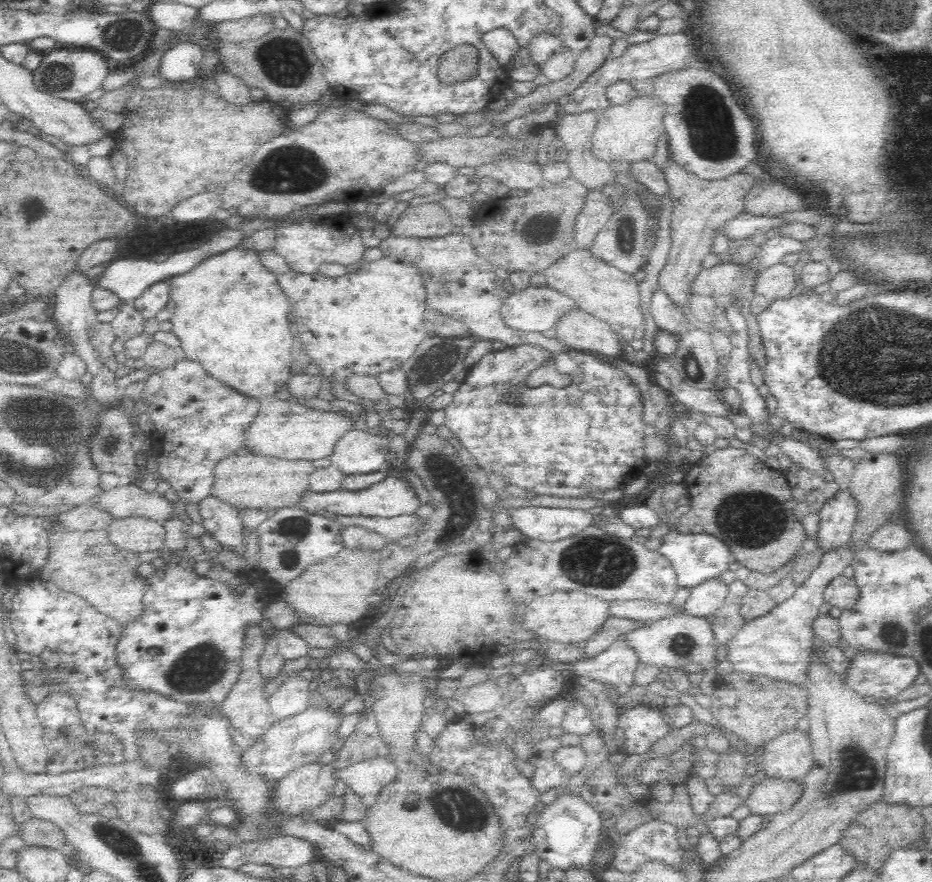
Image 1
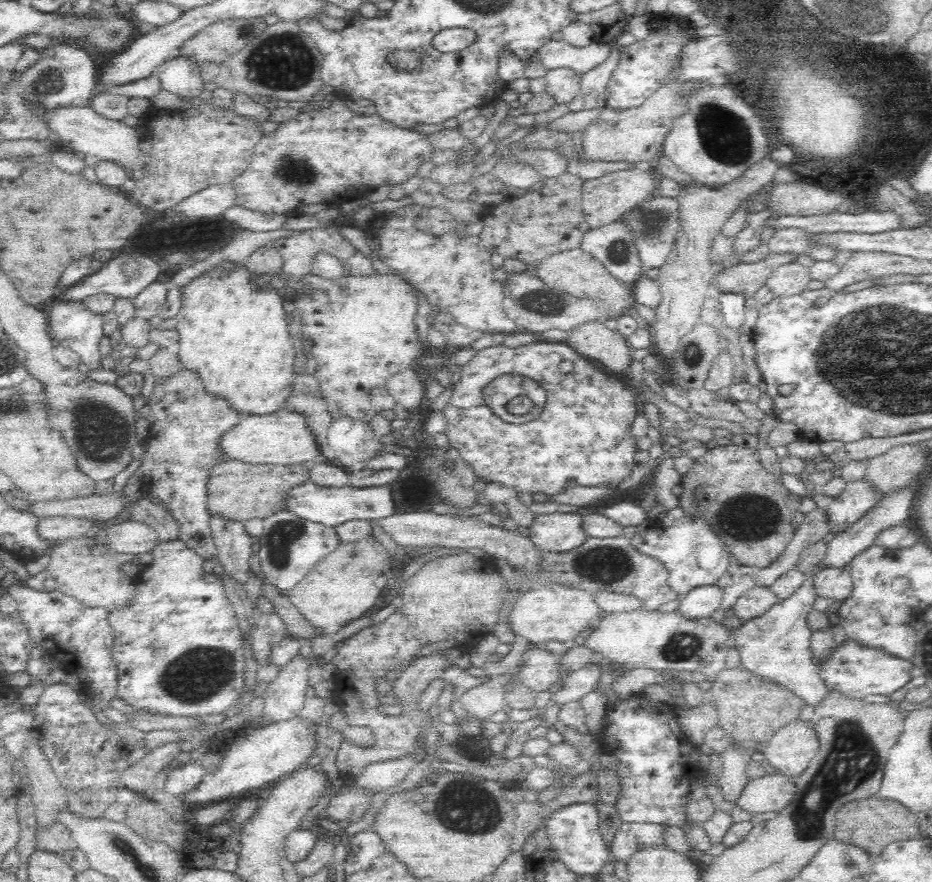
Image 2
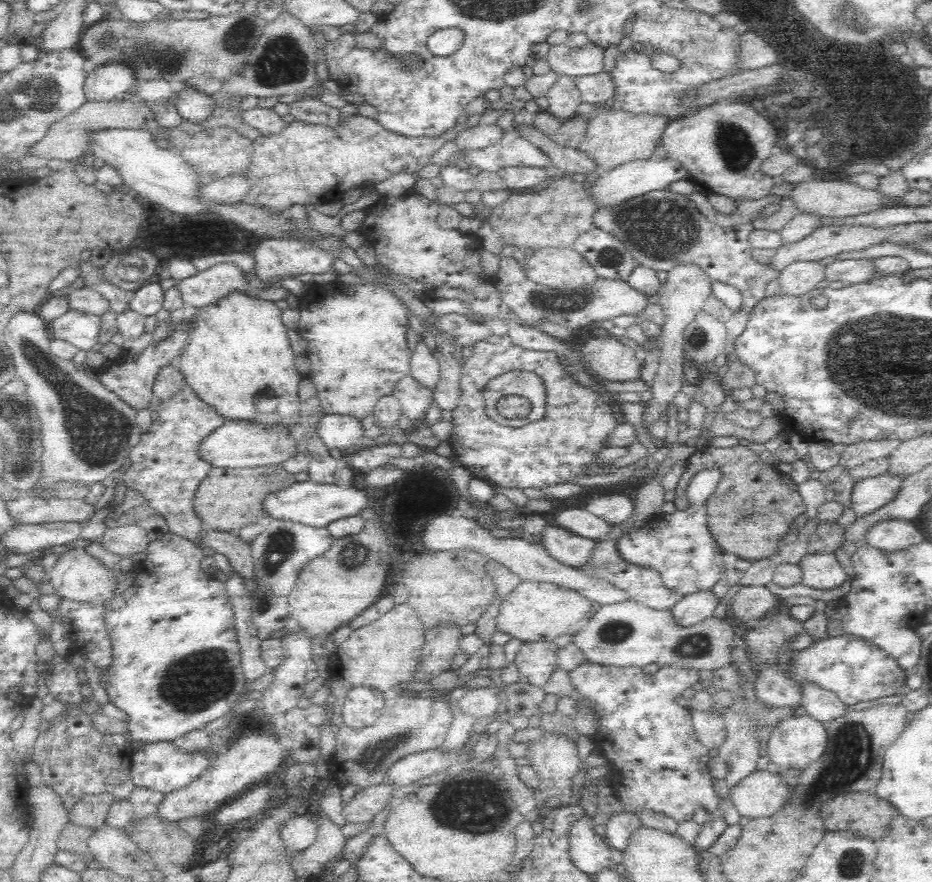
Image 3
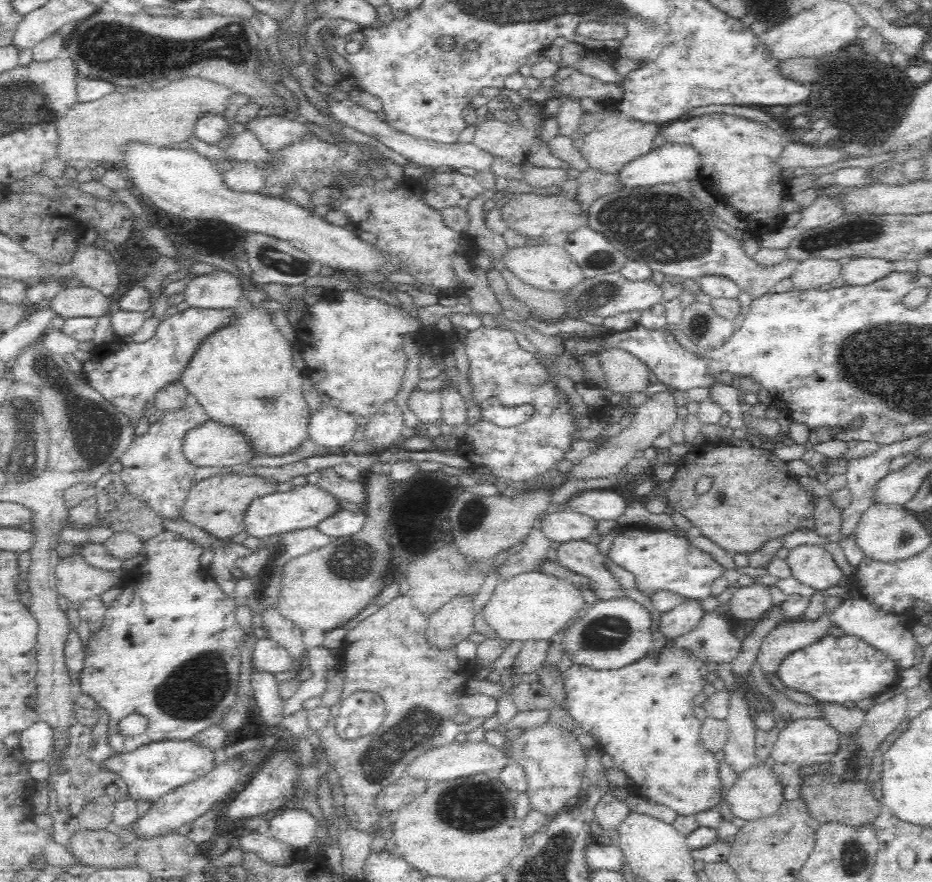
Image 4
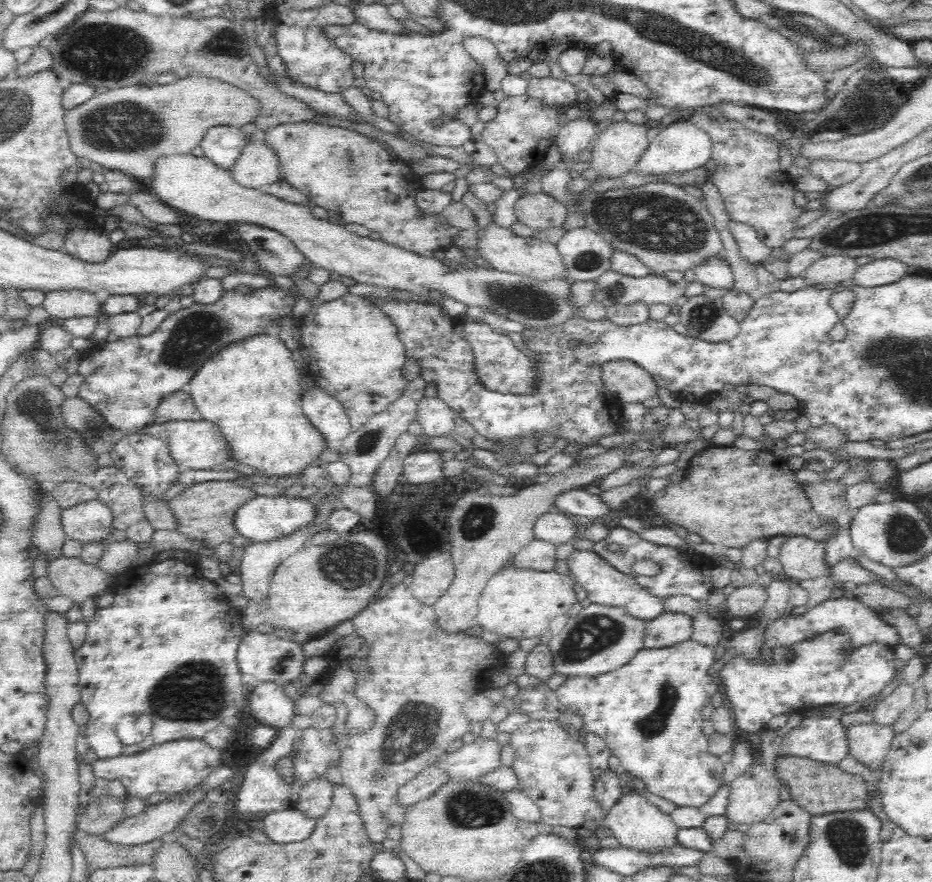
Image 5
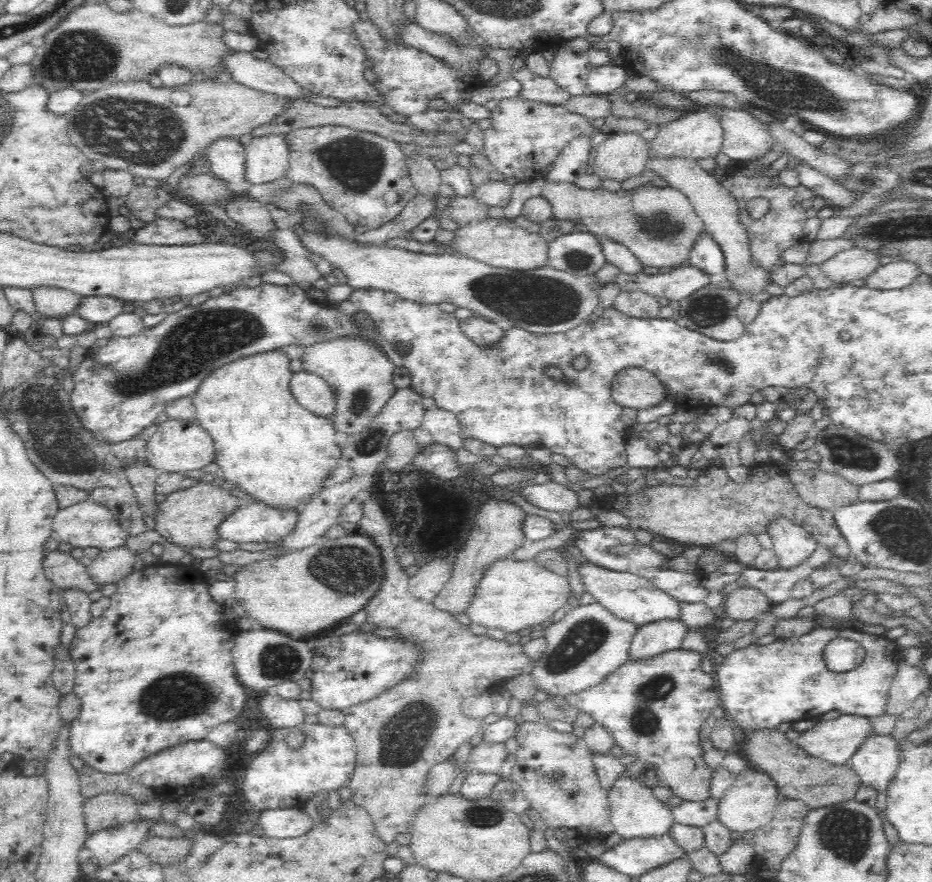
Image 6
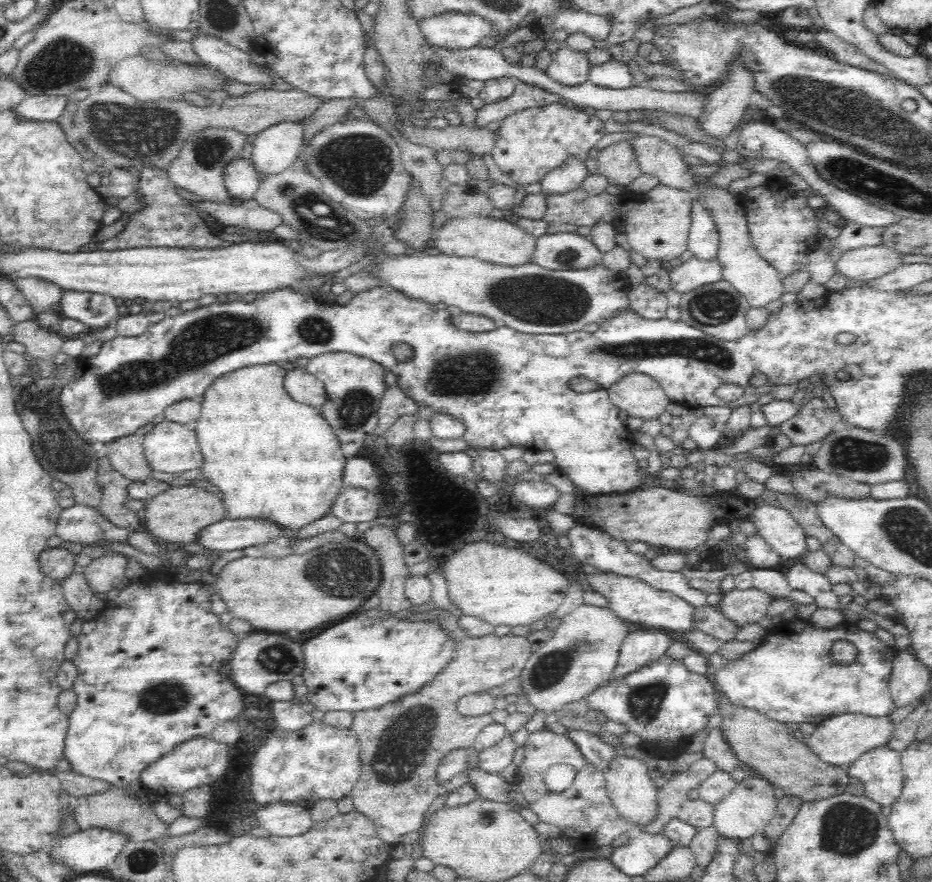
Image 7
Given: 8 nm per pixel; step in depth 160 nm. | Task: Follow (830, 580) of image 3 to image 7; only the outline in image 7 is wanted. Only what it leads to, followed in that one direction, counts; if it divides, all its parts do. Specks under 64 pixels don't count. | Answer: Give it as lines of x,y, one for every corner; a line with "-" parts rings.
760,506
752,512
751,521
755,524
759,535
778,553
783,565
798,562
809,551
806,547
807,534
786,510
774,506

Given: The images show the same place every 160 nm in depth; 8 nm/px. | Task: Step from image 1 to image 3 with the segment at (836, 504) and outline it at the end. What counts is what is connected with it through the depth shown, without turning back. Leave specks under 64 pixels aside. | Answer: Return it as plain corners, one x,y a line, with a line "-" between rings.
884,474
855,482
851,493
853,515
864,517
894,501
901,490
900,477

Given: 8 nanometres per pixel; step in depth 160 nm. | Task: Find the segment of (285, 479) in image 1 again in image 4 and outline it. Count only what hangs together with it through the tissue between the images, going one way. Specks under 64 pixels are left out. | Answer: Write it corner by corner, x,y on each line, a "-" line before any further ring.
240,468
234,474
218,474
195,482
182,508
181,518
216,538
231,538
244,532
244,517
250,504
258,498
273,494
279,485
278,482
245,471
247,468

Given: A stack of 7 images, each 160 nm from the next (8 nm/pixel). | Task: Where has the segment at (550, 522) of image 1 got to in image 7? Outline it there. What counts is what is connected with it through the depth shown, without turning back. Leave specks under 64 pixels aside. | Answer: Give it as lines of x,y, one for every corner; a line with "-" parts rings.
613,573
590,574
582,579
586,588
604,596
608,608
627,623
680,632
692,631
694,607
675,594
658,590
638,578

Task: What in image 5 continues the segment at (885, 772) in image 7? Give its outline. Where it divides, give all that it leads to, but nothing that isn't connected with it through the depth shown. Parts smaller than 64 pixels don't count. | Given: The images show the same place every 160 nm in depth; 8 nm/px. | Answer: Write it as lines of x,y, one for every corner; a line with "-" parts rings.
874,722
849,724
846,727
847,752
871,770
879,770
890,750
896,732
893,727

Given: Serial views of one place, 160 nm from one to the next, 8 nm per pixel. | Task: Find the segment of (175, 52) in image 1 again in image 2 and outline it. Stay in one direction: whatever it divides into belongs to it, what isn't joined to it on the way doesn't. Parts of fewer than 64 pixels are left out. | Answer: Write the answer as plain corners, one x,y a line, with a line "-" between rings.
174,55
168,58
158,72
161,89
172,92
189,102
196,96
199,101
203,90
203,78
199,71
199,63
187,56

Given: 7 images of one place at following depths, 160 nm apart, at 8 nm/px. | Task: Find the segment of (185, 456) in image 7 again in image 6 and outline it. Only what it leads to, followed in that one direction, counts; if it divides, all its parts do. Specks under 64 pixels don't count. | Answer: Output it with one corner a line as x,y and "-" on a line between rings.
167,419
156,426
156,432
148,439
148,463
159,473
185,473
204,469
216,460
214,439
200,424
193,420

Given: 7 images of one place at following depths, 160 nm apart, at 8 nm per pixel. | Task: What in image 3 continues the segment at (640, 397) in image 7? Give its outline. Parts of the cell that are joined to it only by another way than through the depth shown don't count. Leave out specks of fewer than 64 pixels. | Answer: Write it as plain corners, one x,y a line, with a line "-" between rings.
602,335
588,338
579,352
596,379
626,382
639,378
641,364
634,356
635,352
616,337

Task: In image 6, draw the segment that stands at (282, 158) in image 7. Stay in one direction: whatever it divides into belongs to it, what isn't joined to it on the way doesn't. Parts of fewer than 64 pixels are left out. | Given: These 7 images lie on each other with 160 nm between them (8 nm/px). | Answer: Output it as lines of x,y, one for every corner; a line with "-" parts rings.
281,134
254,137
245,146
244,180
253,184
274,182
285,176
289,150

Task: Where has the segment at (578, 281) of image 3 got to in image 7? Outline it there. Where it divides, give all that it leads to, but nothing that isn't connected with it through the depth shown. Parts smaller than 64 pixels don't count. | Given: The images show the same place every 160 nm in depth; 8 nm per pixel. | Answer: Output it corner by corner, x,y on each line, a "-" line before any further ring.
492,217
455,218
434,231
435,247
442,254
474,257
498,266
522,266
533,262
538,237
505,219

